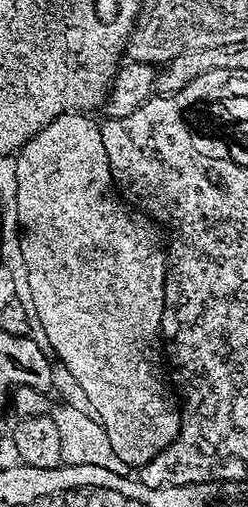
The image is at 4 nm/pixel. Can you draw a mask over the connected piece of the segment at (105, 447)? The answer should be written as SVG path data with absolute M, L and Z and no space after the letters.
M56 360L51 366L51 383L54 392L59 392L71 405L56 404L53 416L56 421L58 438L61 441L61 461L65 465L88 465L89 467L105 467L105 471L126 474L129 466L121 463L121 459L113 452L109 444L109 435L105 435L105 427L94 417L93 403L81 391L81 383L69 375L69 367Z

